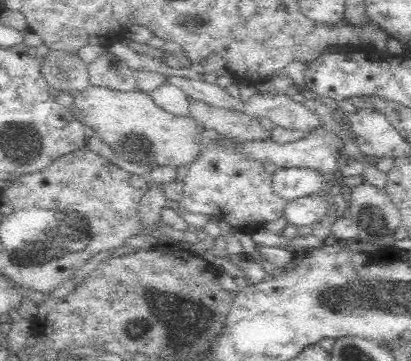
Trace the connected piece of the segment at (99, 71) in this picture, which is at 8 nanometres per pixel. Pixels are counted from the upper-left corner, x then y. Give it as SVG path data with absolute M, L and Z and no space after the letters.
M105 51L87 66L90 86L130 92L137 90L133 70L120 62L112 52Z

